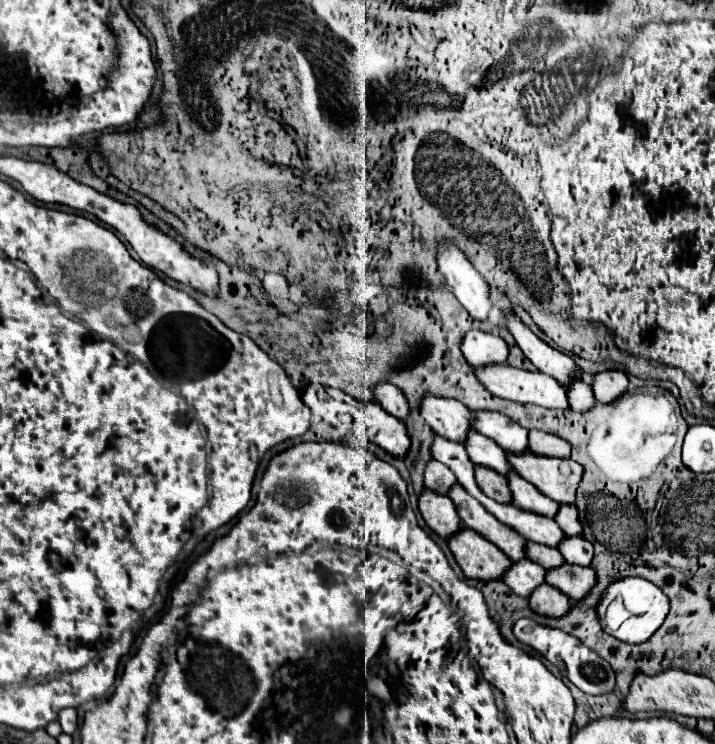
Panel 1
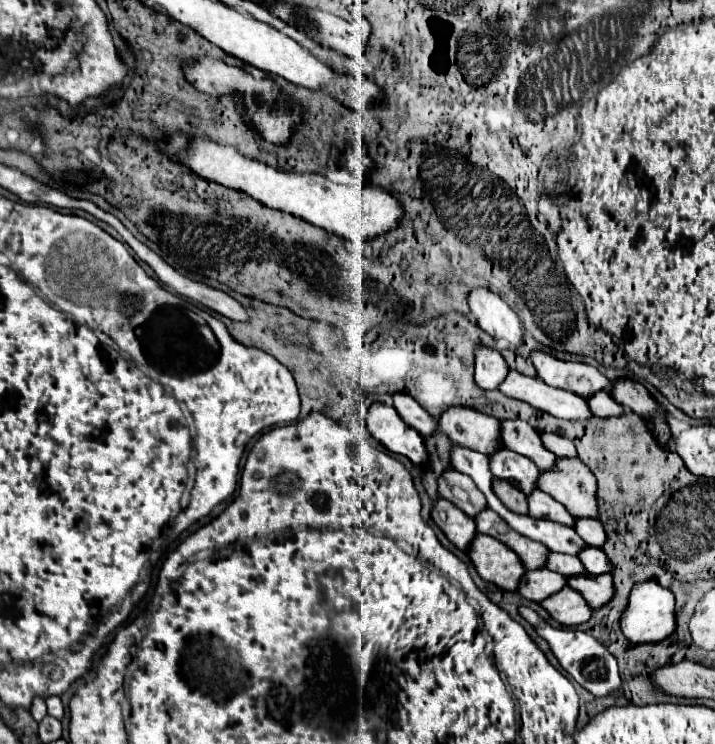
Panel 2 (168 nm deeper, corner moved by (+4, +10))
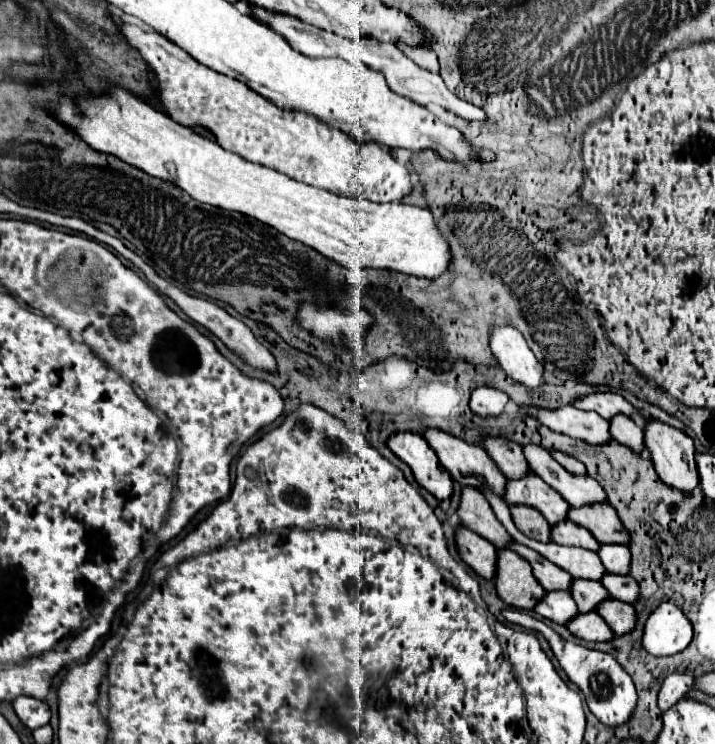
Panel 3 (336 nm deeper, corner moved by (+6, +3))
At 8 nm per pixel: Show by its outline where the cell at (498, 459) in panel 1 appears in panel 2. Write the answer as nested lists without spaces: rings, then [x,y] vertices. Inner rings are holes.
[[[501,444],[501,450],[497,450],[493,458],[489,458],[489,468],[493,476],[511,482],[525,494],[529,494],[537,486],[539,468],[529,458],[511,452],[505,444]]]

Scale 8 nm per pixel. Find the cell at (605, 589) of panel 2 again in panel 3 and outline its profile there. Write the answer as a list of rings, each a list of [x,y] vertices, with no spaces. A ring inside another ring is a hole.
[[[607,599],[603,605],[599,605],[597,613],[607,621],[607,625],[611,625],[617,635],[631,633],[631,629],[637,625],[637,613],[633,605],[617,599]]]

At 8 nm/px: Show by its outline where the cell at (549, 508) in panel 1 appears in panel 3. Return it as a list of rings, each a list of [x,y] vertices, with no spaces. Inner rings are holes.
[[[561,521],[553,527],[553,541],[567,547],[583,547],[589,551],[599,551],[599,541],[585,529],[575,525],[573,521]]]

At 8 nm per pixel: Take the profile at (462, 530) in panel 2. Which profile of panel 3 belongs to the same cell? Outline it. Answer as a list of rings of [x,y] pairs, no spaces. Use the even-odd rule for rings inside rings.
[[[465,527],[457,529],[457,551],[461,559],[473,567],[483,579],[495,579],[497,571],[497,549],[487,539],[471,533]]]

